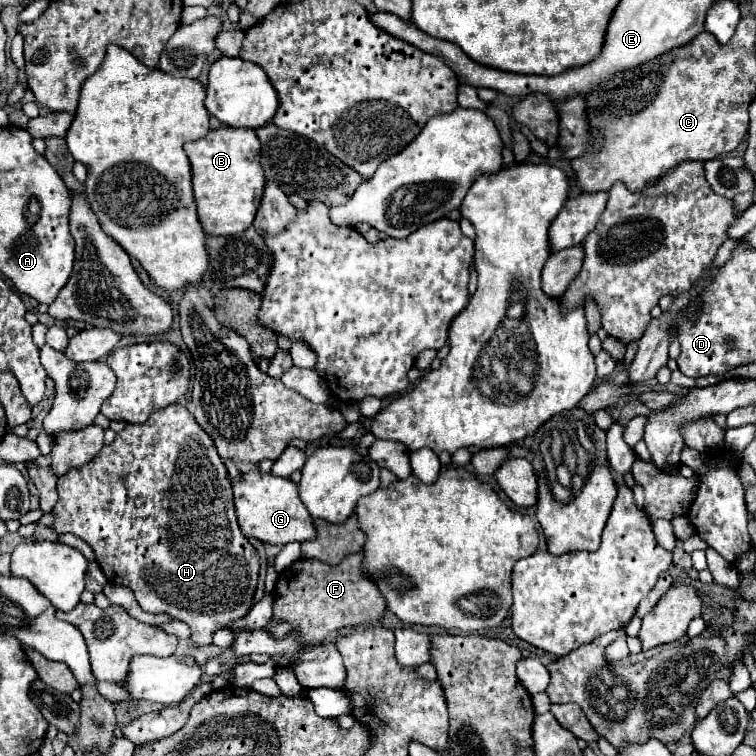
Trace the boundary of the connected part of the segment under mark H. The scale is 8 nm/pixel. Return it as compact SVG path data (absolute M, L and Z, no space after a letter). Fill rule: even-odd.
M174 404L174 406L166 406L162 410L156 410L154 414L150 414L150 418L144 424L126 424L126 428L122 432L118 432L116 440L110 446L104 446L90 462L86 462L80 468L68 470L62 478L58 478L58 502L52 510L52 516L54 516L52 528L56 534L70 532L92 546L92 550L96 554L96 562L100 564L108 582L130 588L142 610L146 610L150 614L168 614L170 618L186 622L192 630L190 638L198 646L212 644L212 634L216 630L230 628L234 624L234 620L244 618L252 608L254 592L258 586L258 572L260 572L260 560L258 560L256 548L240 532L240 526L236 522L234 502L232 502L232 484L228 480L226 466L224 466L222 458L218 456L212 438L198 426L198 422L194 422L194 416L182 404Z

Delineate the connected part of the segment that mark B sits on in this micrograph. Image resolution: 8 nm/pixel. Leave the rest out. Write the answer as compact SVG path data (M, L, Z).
M228 126L210 130L202 140L184 144L184 152L192 166L192 190L198 220L206 234L240 234L252 226L266 184L258 148L260 140L254 130Z

